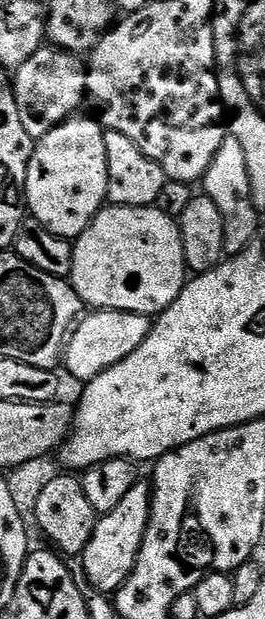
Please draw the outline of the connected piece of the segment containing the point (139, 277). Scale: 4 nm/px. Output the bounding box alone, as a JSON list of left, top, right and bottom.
[69,206,189,317]

